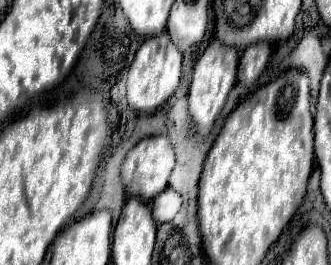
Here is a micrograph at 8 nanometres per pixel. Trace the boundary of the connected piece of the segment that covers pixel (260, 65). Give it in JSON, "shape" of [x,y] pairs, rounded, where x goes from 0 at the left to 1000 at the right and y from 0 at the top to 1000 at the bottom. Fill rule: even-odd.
{"shape":[[[810,158],[749,174],[725,219],[719,309],[761,325],[779,302],[779,287],[792,279],[792,264],[804,257],[810,219],[816,219],[816,166]]]}

